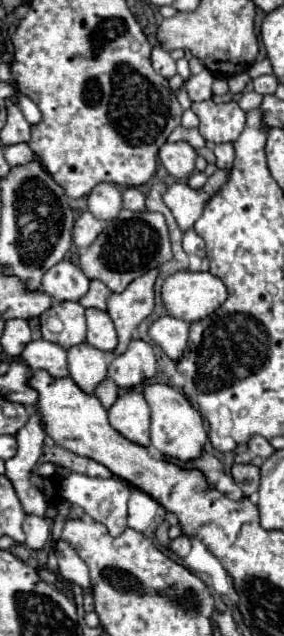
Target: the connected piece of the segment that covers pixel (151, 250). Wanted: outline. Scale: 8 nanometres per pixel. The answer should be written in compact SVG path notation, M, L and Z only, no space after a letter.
M121 209L119 215L103 223L101 235L93 245L79 251L79 267L89 279L103 281L111 291L121 293L133 279L161 267L173 259L167 223L161 213Z

